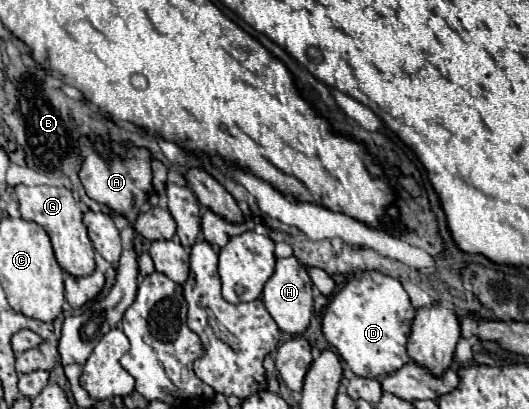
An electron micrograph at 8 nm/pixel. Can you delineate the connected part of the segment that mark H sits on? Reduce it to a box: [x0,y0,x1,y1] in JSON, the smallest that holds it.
[262,256,312,334]

